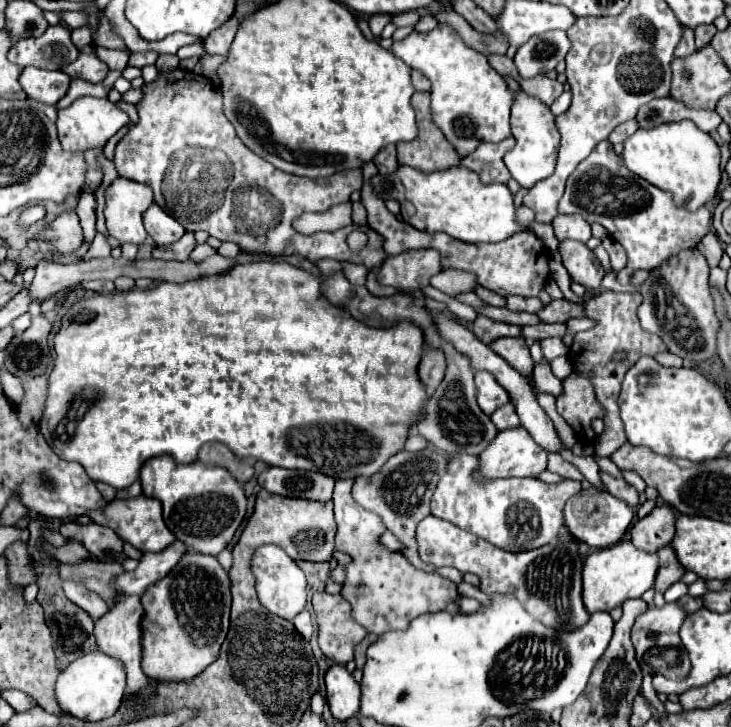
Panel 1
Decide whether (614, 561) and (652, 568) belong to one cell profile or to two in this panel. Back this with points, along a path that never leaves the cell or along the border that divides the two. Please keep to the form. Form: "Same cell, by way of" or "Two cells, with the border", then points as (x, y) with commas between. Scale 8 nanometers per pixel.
Same cell, by way of (633, 564)

